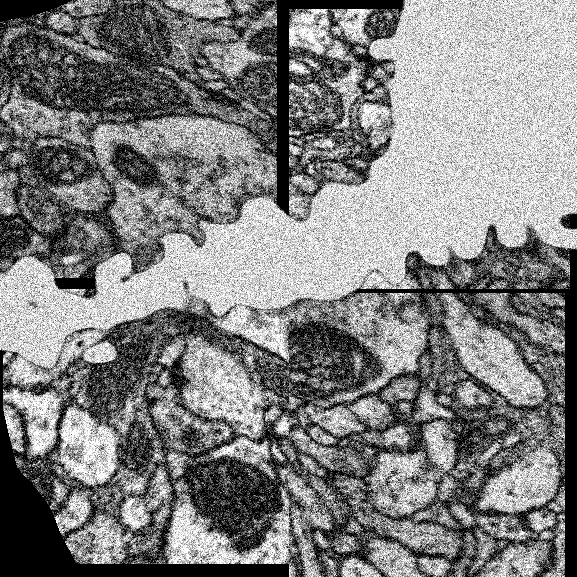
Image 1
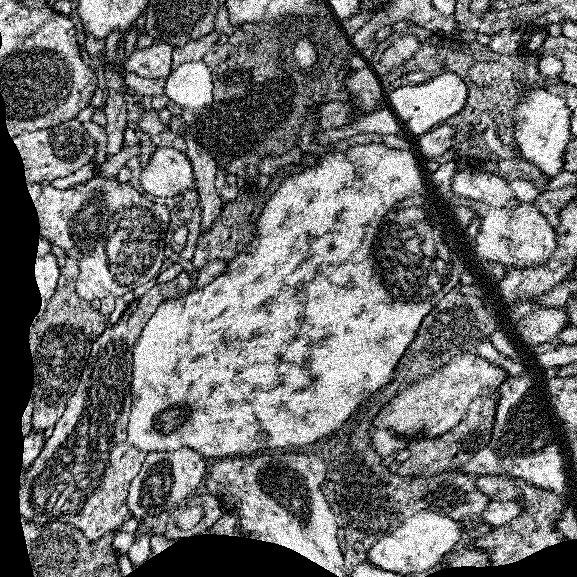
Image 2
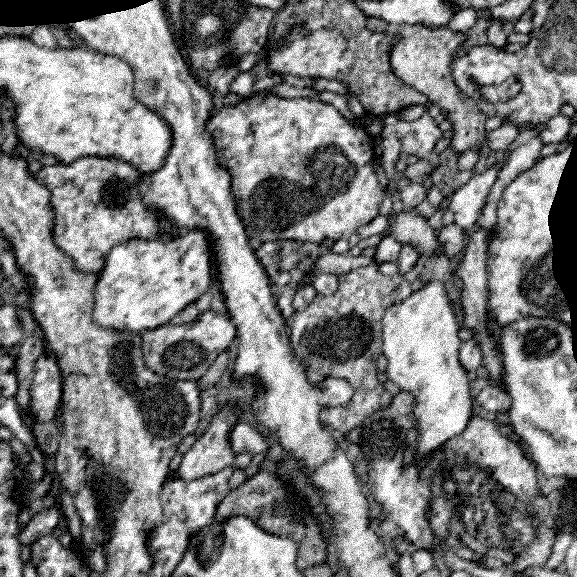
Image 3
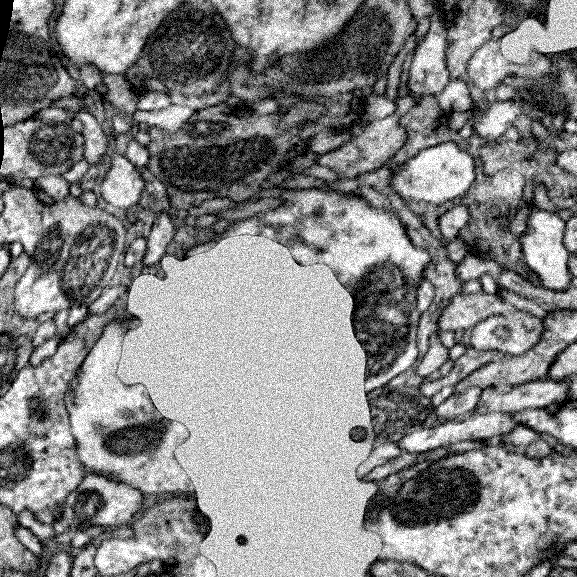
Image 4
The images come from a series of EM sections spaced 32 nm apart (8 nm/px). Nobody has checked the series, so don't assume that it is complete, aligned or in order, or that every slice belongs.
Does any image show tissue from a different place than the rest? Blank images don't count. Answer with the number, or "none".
3

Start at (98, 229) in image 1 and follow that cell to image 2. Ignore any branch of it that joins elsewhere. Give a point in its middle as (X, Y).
(279, 504)

